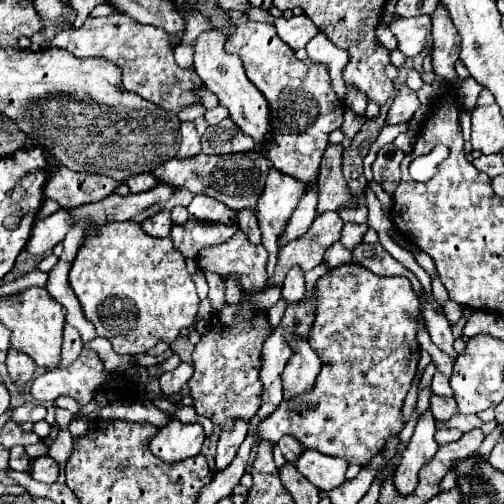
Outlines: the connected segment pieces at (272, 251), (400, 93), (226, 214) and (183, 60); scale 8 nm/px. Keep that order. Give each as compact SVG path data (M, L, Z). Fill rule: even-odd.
M269 170L265 190L257 204L257 220L263 232L263 246L269 252L269 266L275 268L277 252L281 246L277 244L277 236L281 236L281 228L285 228L291 212L297 208L301 196L309 190L309 184L277 172Z
M403 84L399 90L397 90L397 96L395 100L391 102L391 108L387 112L387 124L401 124L401 122L407 122L413 118L413 112L421 106L417 94L407 86Z
M195 196L187 210L191 220L229 220L229 224L233 224L237 216L231 208L209 196Z
M189 44L175 46L175 60L179 66L191 66L191 54L193 54L193 46Z

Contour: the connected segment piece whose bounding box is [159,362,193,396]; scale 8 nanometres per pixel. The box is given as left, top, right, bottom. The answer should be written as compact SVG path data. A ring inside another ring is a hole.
M183 362L177 370L165 372L165 374L159 378L159 382L161 382L161 392L163 392L165 396L177 394L177 392L189 382L191 376L193 376L193 366L187 364L187 362Z

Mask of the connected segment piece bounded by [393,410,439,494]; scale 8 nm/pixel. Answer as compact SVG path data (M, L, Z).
M425 410L417 422L417 428L407 444L407 448L401 454L401 462L395 470L395 486L403 494L411 494L417 486L417 474L425 460L433 458L433 452L437 452L439 444L435 442L435 418L431 410Z

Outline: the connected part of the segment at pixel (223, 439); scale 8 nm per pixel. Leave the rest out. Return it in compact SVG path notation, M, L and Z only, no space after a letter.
M235 420L231 428L221 428L219 442L217 442L217 456L215 456L217 470L227 468L227 464L235 458L247 432L249 432L249 424L245 420Z

